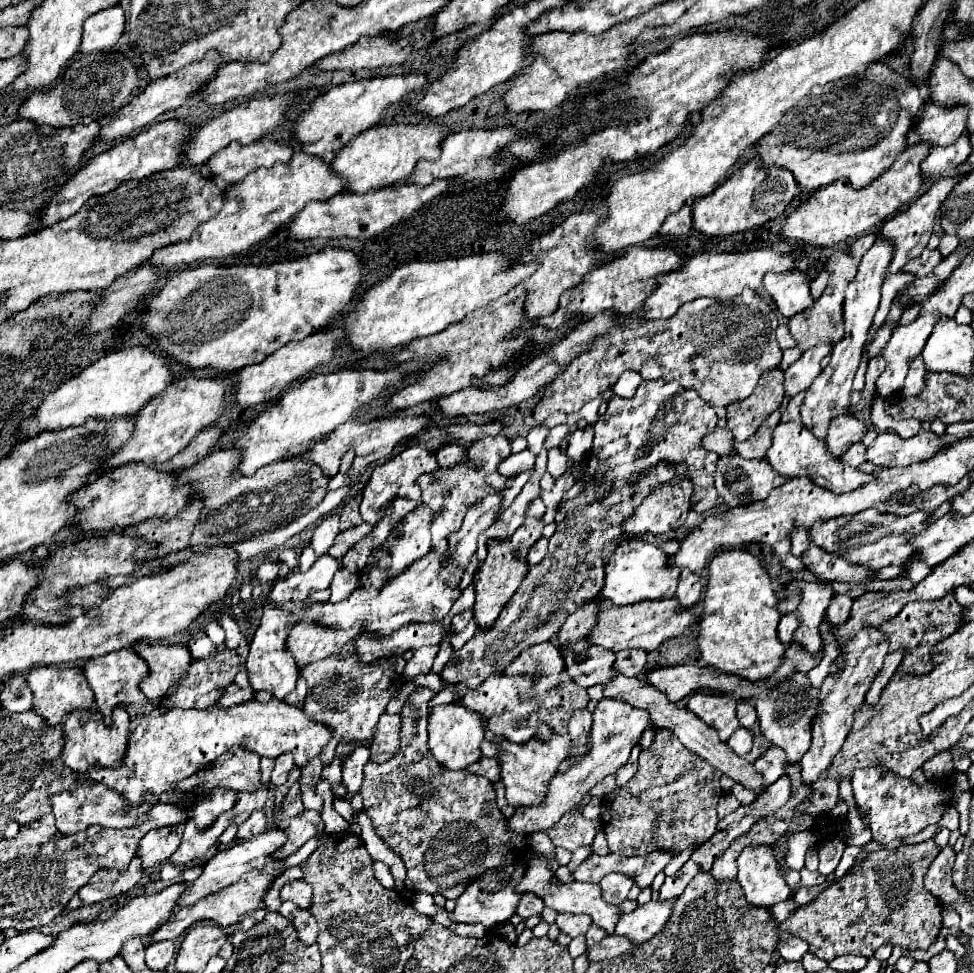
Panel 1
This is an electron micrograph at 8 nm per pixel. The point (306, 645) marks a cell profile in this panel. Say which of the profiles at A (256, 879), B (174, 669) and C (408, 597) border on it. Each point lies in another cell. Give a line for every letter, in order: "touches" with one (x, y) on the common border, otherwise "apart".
A: apart
B: apart
C: touches (331, 628)

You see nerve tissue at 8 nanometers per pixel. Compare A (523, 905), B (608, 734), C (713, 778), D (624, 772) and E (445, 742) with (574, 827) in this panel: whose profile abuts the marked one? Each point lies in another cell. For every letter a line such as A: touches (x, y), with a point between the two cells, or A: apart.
A: apart
B: touches (560, 818)
C: touches (602, 823)
D: apart
E: apart

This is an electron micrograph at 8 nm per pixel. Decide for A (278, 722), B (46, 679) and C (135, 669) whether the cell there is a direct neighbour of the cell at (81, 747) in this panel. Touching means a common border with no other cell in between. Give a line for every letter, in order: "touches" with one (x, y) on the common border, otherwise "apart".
A: touches (113, 765)
B: touches (77, 711)
C: touches (114, 708)

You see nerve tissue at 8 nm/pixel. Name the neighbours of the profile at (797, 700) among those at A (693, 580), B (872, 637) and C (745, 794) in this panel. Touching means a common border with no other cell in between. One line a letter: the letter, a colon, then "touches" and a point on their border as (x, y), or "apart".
A: apart
B: touches (812, 725)
C: apart

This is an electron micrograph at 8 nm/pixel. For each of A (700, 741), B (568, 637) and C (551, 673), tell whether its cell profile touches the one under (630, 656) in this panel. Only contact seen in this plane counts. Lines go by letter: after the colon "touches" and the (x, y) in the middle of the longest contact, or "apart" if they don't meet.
A: touches (628, 676)
B: apart
C: apart

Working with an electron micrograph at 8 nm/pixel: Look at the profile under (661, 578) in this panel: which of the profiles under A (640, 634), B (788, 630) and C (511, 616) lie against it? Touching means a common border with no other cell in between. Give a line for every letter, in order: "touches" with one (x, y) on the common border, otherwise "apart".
A: touches (635, 603)
B: apart
C: touches (603, 566)

